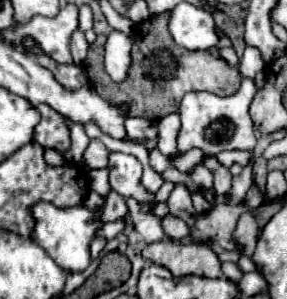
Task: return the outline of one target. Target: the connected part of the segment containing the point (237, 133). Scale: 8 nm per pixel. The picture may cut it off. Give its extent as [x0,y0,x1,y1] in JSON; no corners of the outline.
[178,79,258,155]

